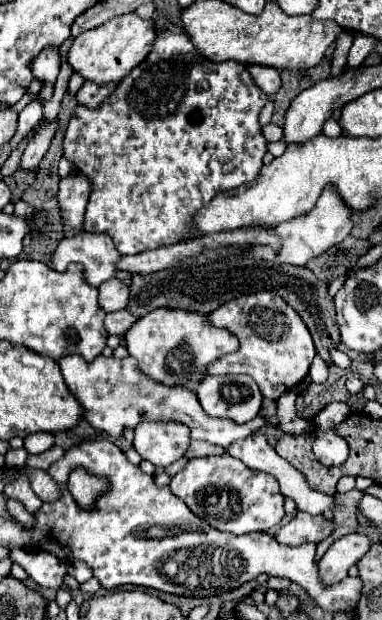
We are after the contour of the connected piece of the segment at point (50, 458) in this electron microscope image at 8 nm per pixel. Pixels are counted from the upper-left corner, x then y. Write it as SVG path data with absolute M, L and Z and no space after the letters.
M52 446L50 450L46 450L46 452L42 452L42 454L36 454L36 456L28 456L28 460L26 460L26 466L24 466L24 470L34 470L34 468L38 468L38 470L46 470L50 464L54 464L60 456L64 454L64 450L60 448L60 446Z

